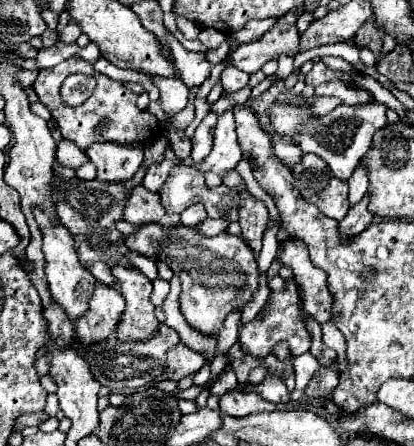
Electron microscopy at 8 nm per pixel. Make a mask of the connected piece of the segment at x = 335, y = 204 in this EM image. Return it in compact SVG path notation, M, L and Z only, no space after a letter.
M309 153L303 155L303 161L299 165L293 165L295 171L295 185L301 191L301 195L317 205L317 209L335 221L341 221L349 211L347 201L347 183L333 177L329 165Z

